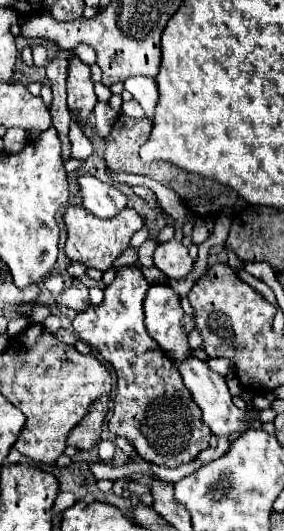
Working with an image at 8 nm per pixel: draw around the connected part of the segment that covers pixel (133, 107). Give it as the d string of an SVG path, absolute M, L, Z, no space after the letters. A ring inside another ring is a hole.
M136 100L124 102L124 104L122 104L122 112L124 112L126 116L132 116L132 118L144 118L144 110L142 110L142 106L140 106Z

